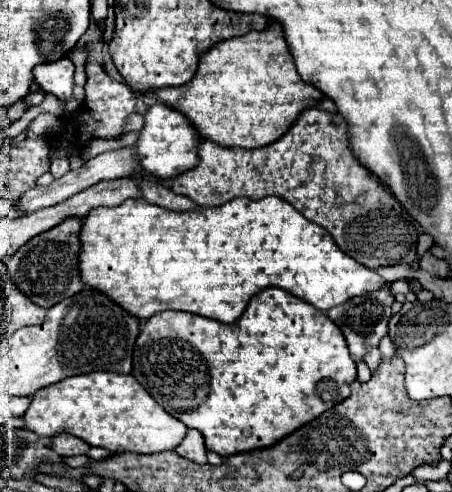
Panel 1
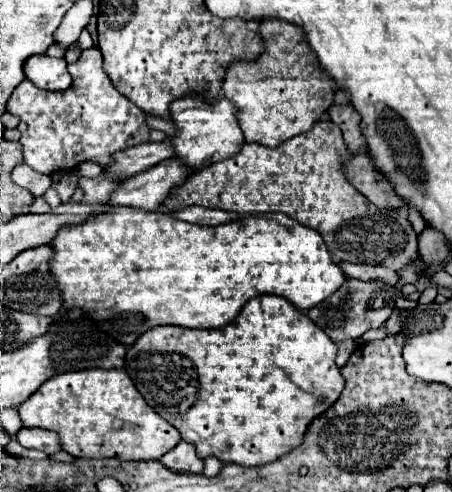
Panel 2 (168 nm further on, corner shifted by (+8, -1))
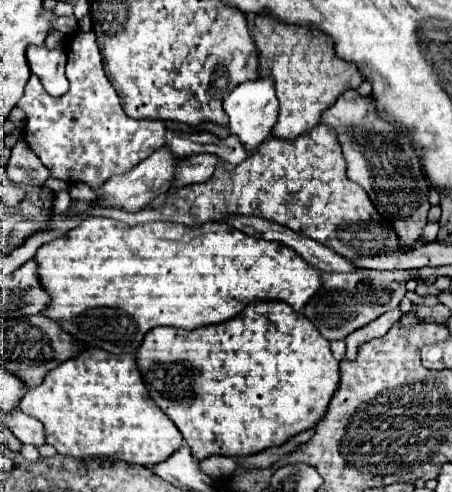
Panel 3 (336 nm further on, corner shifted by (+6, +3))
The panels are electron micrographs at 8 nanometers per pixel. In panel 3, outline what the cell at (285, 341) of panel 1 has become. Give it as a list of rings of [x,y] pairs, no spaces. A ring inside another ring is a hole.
[[[284,301],[250,303],[238,317],[222,325],[192,331],[156,327],[146,333],[138,347],[136,363],[150,397],[174,421],[198,461],[210,455],[240,459],[268,447],[284,445],[294,435],[316,427],[340,385],[338,361],[330,351],[330,343],[310,319],[302,313],[294,313]]]

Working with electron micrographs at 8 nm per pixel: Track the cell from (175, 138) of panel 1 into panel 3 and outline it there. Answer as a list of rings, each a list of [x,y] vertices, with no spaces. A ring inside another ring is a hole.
[[[256,79],[256,81],[246,81],[224,99],[224,107],[228,111],[228,131],[240,139],[246,151],[254,151],[260,141],[270,137],[270,131],[276,123],[278,115],[278,99],[274,93],[274,83],[272,79]]]

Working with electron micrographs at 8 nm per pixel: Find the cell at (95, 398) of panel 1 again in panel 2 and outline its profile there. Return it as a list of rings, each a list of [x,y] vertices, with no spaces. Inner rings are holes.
[[[88,369],[54,375],[18,407],[18,413],[24,427],[42,427],[56,431],[60,437],[60,447],[78,459],[116,457],[120,461],[156,461],[180,441],[176,427],[164,423],[164,419],[160,419],[160,415],[156,415],[156,411],[152,411],[152,407],[144,403],[144,397],[136,391],[132,379],[124,369]]]

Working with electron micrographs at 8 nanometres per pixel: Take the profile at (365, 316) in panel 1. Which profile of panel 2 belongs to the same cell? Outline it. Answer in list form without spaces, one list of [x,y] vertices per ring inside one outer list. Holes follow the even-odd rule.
[[[348,279],[344,285],[330,295],[324,303],[312,307],[308,311],[308,317],[332,339],[332,341],[344,341],[344,339],[358,339],[362,337],[368,329],[376,329],[384,325],[384,321],[390,317],[394,309],[394,299],[398,299],[400,293],[396,287],[378,283],[378,281],[358,281],[358,279]]]

